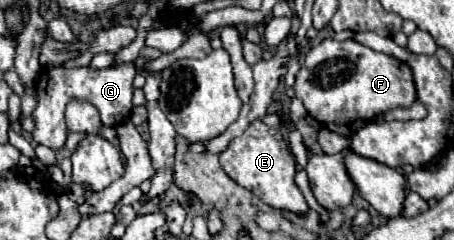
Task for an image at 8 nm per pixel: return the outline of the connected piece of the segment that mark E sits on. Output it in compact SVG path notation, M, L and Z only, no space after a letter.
M255 120L241 136L237 136L237 140L233 140L233 144L229 144L225 152L221 152L219 162L231 180L251 190L267 206L287 210L295 216L307 216L309 206L299 186L295 184L295 158L289 150L289 144L283 134L269 128L261 120Z

